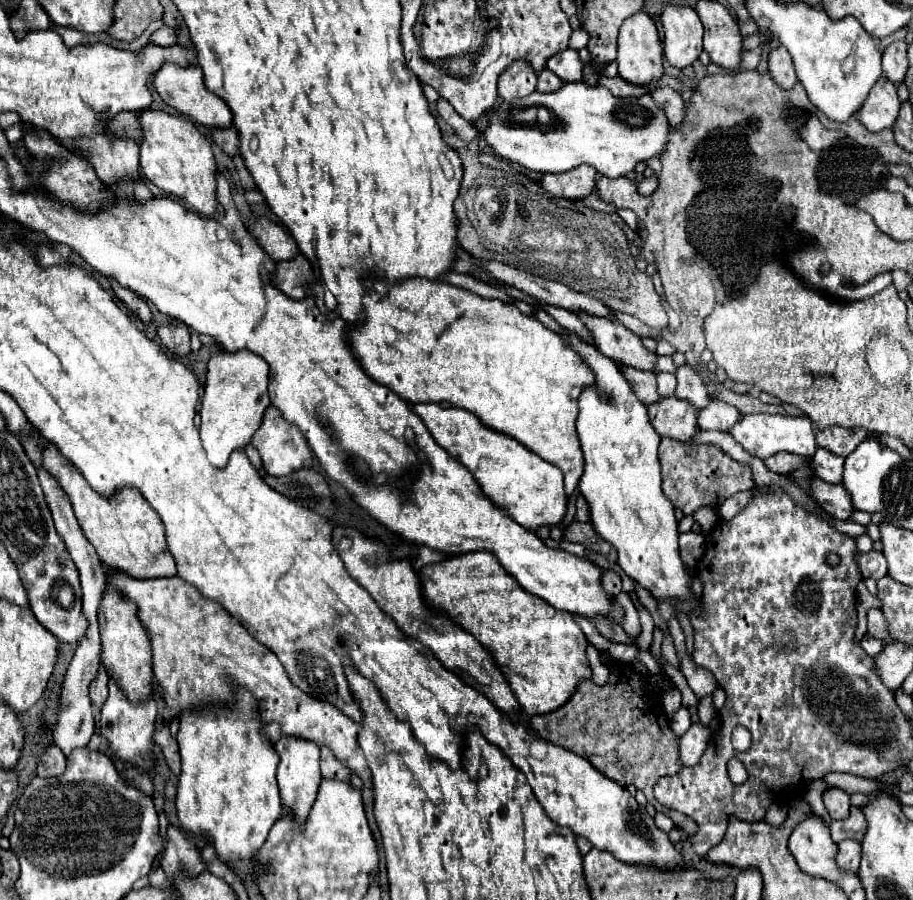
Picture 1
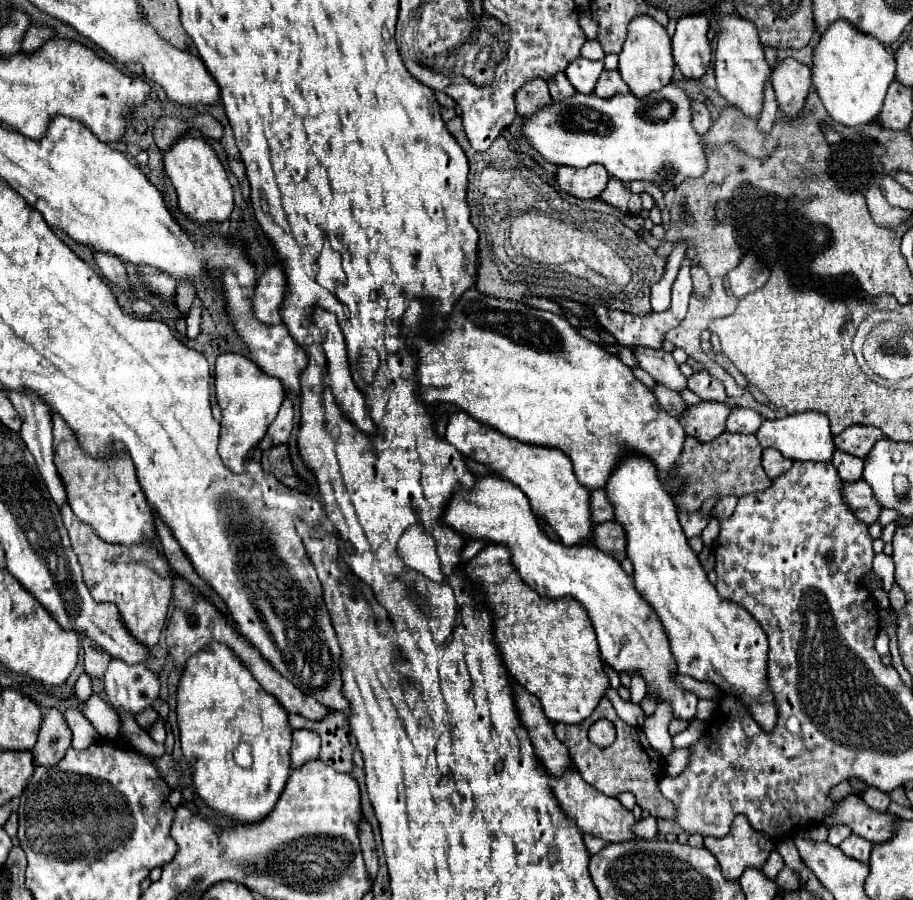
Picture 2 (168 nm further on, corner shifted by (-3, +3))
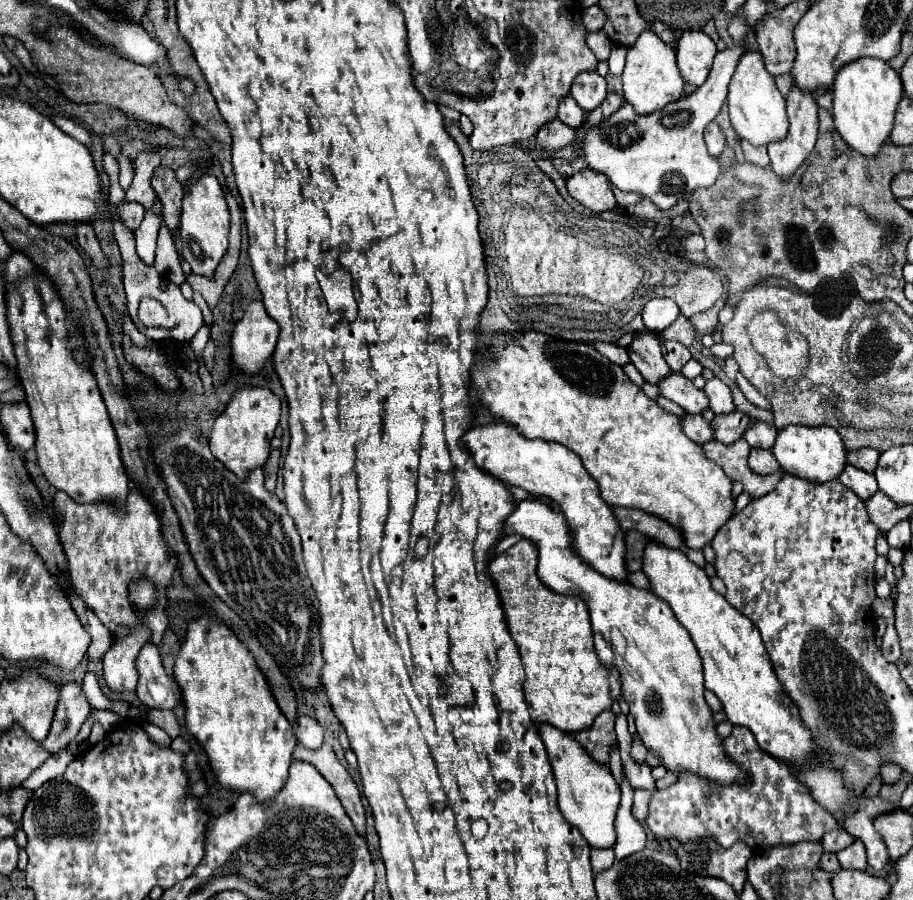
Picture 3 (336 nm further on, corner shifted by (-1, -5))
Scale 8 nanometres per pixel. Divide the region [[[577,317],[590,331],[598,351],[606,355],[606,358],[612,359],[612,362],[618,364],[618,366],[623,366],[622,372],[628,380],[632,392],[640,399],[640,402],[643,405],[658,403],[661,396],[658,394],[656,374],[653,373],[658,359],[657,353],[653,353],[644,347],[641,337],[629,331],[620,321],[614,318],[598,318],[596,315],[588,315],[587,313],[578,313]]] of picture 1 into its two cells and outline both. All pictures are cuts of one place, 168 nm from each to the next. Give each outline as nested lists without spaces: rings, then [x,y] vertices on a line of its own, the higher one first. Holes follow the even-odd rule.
[[[578,313],[577,317],[586,325],[595,341],[595,347],[606,358],[618,366],[628,366],[635,370],[654,372],[657,353],[644,347],[641,337],[629,331],[614,318],[598,318],[596,315]]]
[[[623,366],[622,372],[628,380],[632,392],[643,405],[658,403],[661,396],[658,394],[656,374],[650,371],[635,370],[628,366]]]

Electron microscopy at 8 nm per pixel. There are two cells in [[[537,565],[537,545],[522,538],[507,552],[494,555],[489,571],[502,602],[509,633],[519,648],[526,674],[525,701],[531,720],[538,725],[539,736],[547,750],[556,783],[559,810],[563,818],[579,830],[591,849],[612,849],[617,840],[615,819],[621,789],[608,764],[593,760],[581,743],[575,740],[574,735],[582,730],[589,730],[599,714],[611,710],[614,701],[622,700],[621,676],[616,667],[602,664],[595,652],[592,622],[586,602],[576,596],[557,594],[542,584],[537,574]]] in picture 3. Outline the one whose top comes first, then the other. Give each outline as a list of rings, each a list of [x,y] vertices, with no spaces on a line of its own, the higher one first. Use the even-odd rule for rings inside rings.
[[[522,538],[507,552],[494,555],[489,571],[502,602],[509,633],[517,643],[525,669],[524,693],[531,720],[537,725],[550,724],[575,735],[582,730],[589,730],[599,714],[611,710],[614,701],[622,700],[621,676],[616,667],[602,664],[595,652],[592,622],[586,602],[576,596],[557,594],[542,584],[537,565],[537,545]]]
[[[550,724],[538,725],[539,736],[547,750],[556,783],[557,802],[563,818],[577,828],[591,849],[613,848],[617,835],[615,819],[621,800],[621,789],[608,764],[593,760],[575,740],[574,734]]]

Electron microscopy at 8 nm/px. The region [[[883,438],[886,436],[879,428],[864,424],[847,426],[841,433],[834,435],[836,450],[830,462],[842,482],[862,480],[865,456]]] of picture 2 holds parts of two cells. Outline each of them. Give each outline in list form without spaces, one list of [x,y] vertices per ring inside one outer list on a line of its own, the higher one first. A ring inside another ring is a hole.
[[[855,424],[834,435],[833,440],[836,449],[865,459],[870,448],[883,438],[886,436],[879,428],[873,425]]]
[[[836,449],[830,462],[836,468],[842,482],[857,482],[857,480],[862,480],[864,459]]]

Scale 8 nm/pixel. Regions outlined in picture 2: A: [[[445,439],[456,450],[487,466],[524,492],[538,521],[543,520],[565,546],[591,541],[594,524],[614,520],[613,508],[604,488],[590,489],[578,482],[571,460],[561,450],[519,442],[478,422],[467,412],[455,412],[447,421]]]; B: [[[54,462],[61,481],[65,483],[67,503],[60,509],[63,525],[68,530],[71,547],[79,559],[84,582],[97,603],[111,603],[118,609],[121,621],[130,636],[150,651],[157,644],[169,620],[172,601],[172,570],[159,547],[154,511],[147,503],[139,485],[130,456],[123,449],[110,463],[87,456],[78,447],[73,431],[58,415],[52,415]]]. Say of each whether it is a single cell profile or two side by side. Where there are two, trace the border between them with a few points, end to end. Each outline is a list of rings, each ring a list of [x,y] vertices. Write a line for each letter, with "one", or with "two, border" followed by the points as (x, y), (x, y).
A: two, border (590, 489), (589, 514), (594, 523)
B: two, border (68, 502), (68, 506), (73, 514), (106, 542), (120, 546), (158, 546)

